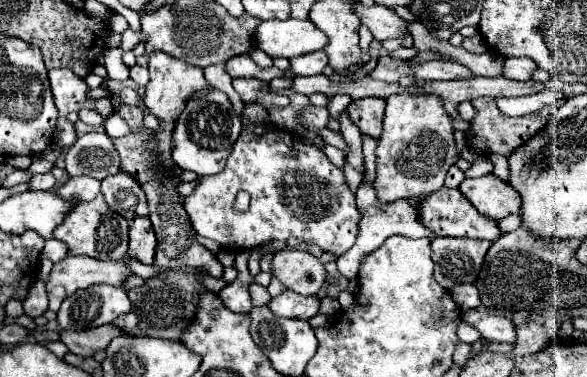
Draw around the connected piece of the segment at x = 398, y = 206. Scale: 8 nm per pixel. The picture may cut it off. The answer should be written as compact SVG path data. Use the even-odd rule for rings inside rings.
M362 170L362 182L360 182L360 186L358 186L358 190L356 190L356 204L358 204L358 210L360 210L360 214L362 214L358 240L356 240L356 244L354 244L348 252L344 252L344 256L340 256L340 258L336 260L340 274L342 274L344 278L348 278L348 280L356 278L358 268L360 268L360 262L362 262L362 256L368 254L368 252L372 252L372 250L376 250L388 236L392 236L392 234L402 234L402 236L408 236L408 238L424 238L424 236L432 238L432 230L428 230L428 226L424 226L424 224L420 222L418 206L420 206L420 200L422 200L422 198L410 198L410 200L404 198L404 200L396 200L396 202L392 202L392 204L380 204L378 198L376 198L374 188L370 186L370 182L366 180L364 174L366 174L366 170Z

